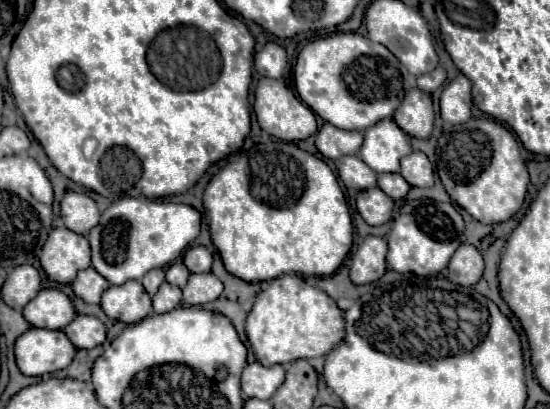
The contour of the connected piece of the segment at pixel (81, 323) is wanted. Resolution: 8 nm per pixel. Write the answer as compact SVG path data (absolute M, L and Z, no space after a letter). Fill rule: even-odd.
M76 315L74 321L64 327L64 333L76 349L92 349L106 339L104 323L92 315Z

